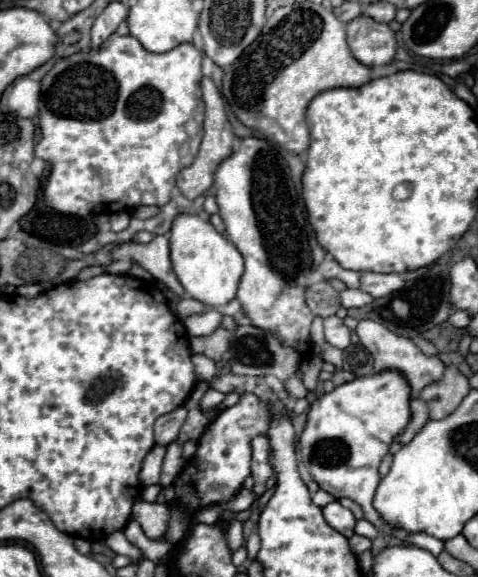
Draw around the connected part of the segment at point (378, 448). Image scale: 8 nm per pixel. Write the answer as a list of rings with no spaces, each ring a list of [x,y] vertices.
[[[383,370],[377,374],[369,374],[369,376],[361,376],[355,378],[351,382],[345,382],[341,386],[337,386],[333,392],[319,396],[309,414],[307,414],[307,428],[303,430],[301,438],[299,438],[299,454],[305,462],[305,466],[309,468],[313,480],[319,484],[319,488],[323,488],[325,492],[333,494],[337,500],[339,498],[351,498],[353,502],[357,502],[363,512],[365,512],[365,520],[369,520],[375,528],[379,528],[383,534],[391,534],[397,536],[403,542],[409,542],[413,546],[425,548],[429,550],[433,556],[439,556],[439,552],[443,550],[443,542],[429,536],[429,534],[421,534],[421,532],[407,532],[399,526],[393,526],[389,522],[385,522],[379,512],[373,506],[373,496],[375,490],[379,486],[379,462],[383,460],[383,456],[389,450],[389,444],[393,442],[395,436],[403,434],[407,424],[411,418],[411,386],[407,382],[407,378],[399,372],[399,370]]]

